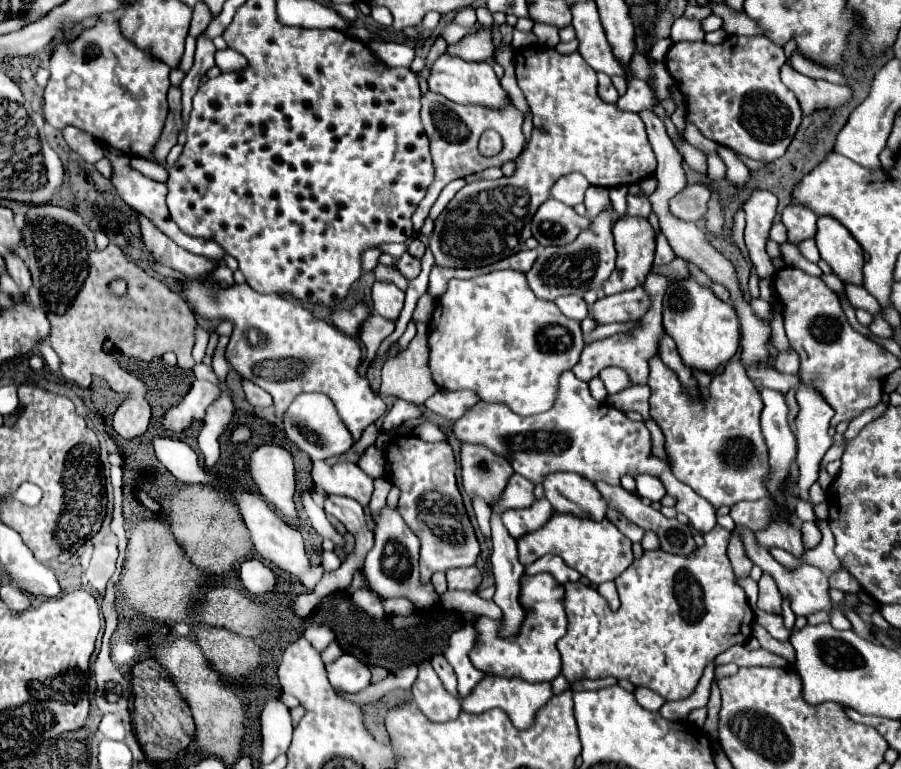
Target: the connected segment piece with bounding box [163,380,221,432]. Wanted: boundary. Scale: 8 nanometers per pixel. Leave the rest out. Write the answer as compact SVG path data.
M195 380L189 394L165 414L163 426L181 432L189 428L193 420L203 420L205 408L219 397L220 392L221 389L209 381Z

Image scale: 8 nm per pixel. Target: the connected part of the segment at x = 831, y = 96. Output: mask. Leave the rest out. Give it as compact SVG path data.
M789 64L781 66L783 84L797 94L803 114L811 114L817 108L841 106L851 98L851 90L847 86L831 84L825 80L813 80L809 76L799 74Z

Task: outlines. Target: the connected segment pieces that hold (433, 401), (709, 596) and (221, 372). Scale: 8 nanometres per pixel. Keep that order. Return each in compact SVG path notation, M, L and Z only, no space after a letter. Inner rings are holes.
M437 390L427 402L425 408L431 414L443 416L447 420L459 420L471 406L475 406L479 402L479 396L475 396L475 392L467 392L467 390L459 390L459 392L451 392L451 390Z
M719 524L703 536L705 546L701 546L695 556L675 556L667 554L663 550L645 550L641 558L633 560L631 568L627 572L619 574L615 578L617 592L621 598L621 608L611 610L607 600L599 596L599 592L593 586L585 586L581 582L567 582L565 588L565 612L567 612L567 634L557 642L557 648L561 652L561 674L569 680L583 680L583 678L605 678L615 676L617 680L629 680L635 686L645 686L661 694L665 700L681 700L687 698L705 666L713 662L721 652L725 652L731 646L745 644L751 636L753 626L753 610L747 604L747 598L743 590L735 582L735 574L731 568L731 562L727 558L727 544L729 544L729 532L721 528ZM635 590L645 590L649 604L647 608L639 608L635 600Z
M219 336L217 348L215 348L215 352L213 352L213 362L211 362L211 366L213 366L213 370L217 372L219 380L225 380L225 378L227 378L227 372L229 372L229 364L227 364L227 360L225 360L225 346L227 346L227 342L229 342L229 336Z

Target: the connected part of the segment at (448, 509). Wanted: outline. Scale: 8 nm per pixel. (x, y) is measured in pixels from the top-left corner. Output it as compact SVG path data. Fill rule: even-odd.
M399 436L385 456L387 480L401 488L399 512L421 540L421 580L429 582L435 572L473 566L479 556L479 542L457 488L457 462L451 446L443 442L429 444L416 436Z

